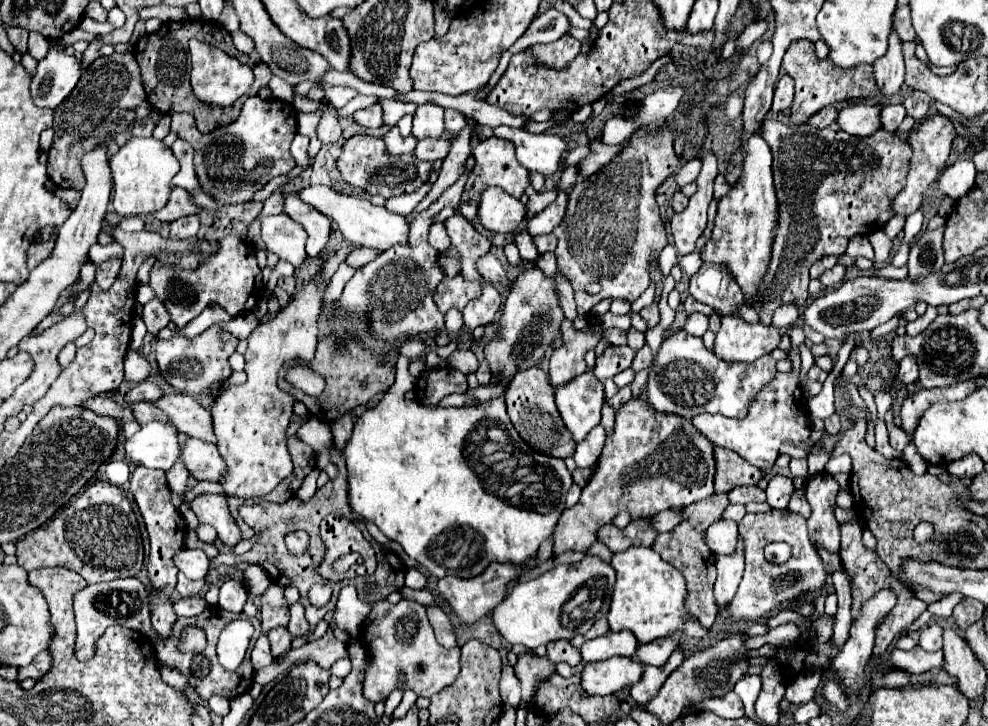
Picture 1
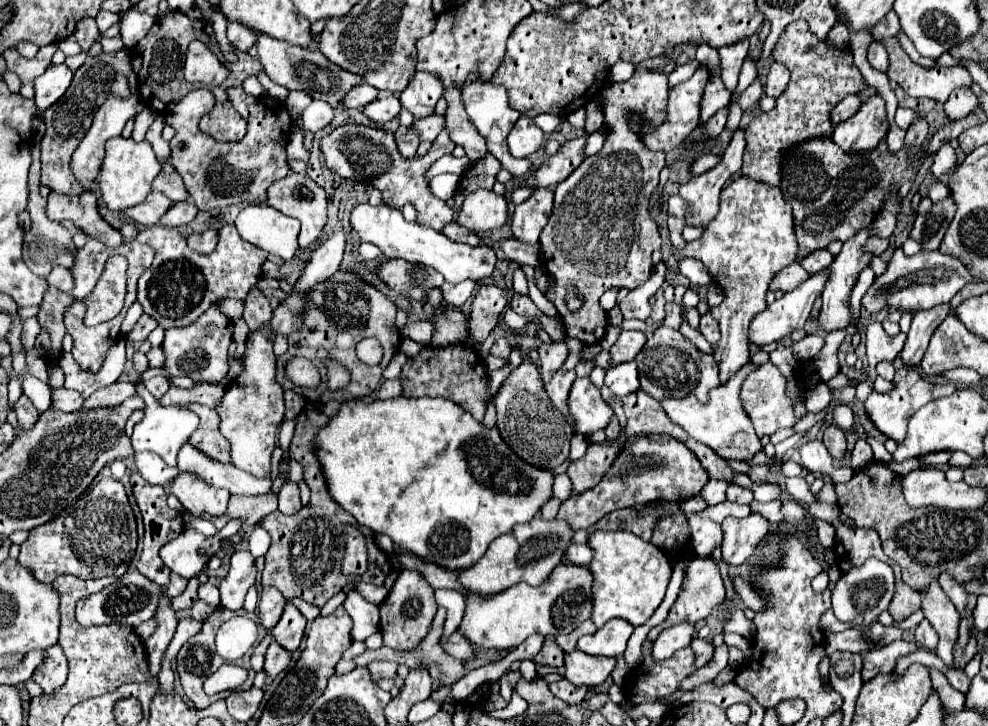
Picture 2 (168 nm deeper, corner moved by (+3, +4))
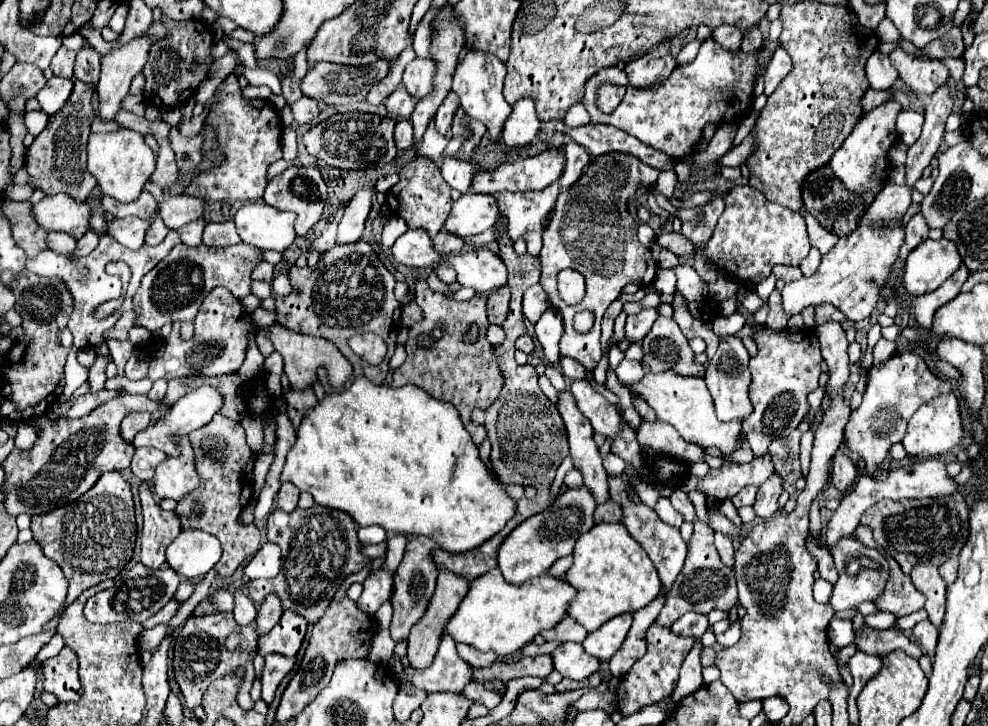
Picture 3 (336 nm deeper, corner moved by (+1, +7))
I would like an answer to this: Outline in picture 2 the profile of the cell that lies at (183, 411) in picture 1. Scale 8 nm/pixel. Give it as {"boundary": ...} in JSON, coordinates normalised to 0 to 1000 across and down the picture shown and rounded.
{"boundary":[[[186,556],[186,562],[194,565],[202,576],[202,587],[198,595],[192,601],[192,609],[196,617],[202,617],[211,628],[223,634],[223,636],[233,636],[233,612],[225,603],[221,592],[221,570],[217,562],[202,559],[202,556]]]}

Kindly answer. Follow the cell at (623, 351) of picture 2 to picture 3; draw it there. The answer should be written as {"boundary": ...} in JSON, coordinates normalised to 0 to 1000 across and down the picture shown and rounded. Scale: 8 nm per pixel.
{"boundary":[[[658,423],[658,426],[652,426],[648,428],[646,434],[638,434],[636,442],[634,442],[634,464],[638,470],[650,470],[650,464],[658,456],[658,450],[662,448],[666,437],[666,426],[664,423]]]}

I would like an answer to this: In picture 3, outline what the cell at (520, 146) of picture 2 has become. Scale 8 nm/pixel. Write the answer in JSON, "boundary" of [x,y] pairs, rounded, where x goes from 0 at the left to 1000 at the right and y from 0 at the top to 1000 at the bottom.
{"boundary":[[[536,134],[524,136],[524,142],[518,145],[518,156],[512,164],[512,172],[508,175],[508,194],[520,205],[534,200],[547,178],[547,164],[540,153],[540,139]]]}

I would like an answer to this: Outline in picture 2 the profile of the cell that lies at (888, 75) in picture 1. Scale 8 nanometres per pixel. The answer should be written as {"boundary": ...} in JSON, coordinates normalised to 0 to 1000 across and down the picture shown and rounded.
{"boundary":[[[891,129],[881,132],[868,149],[868,154],[850,168],[844,176],[844,196],[856,209],[883,207],[899,182],[899,165],[895,152],[895,135]]]}

